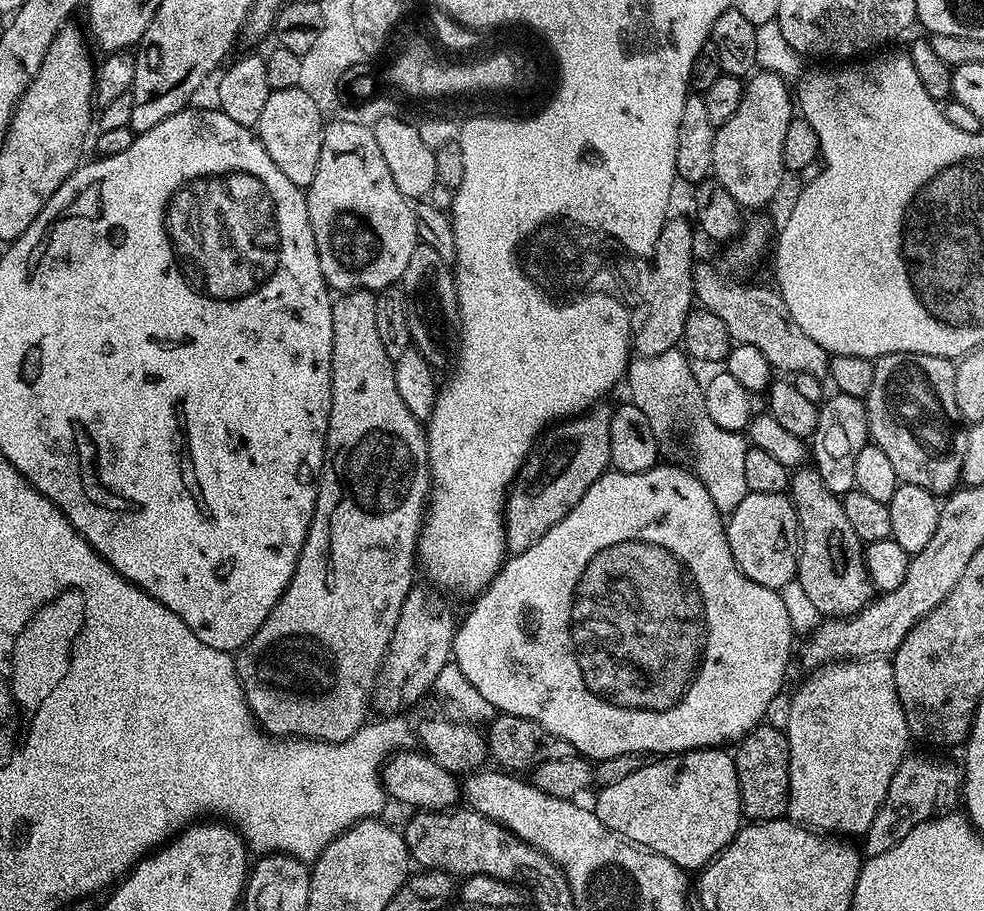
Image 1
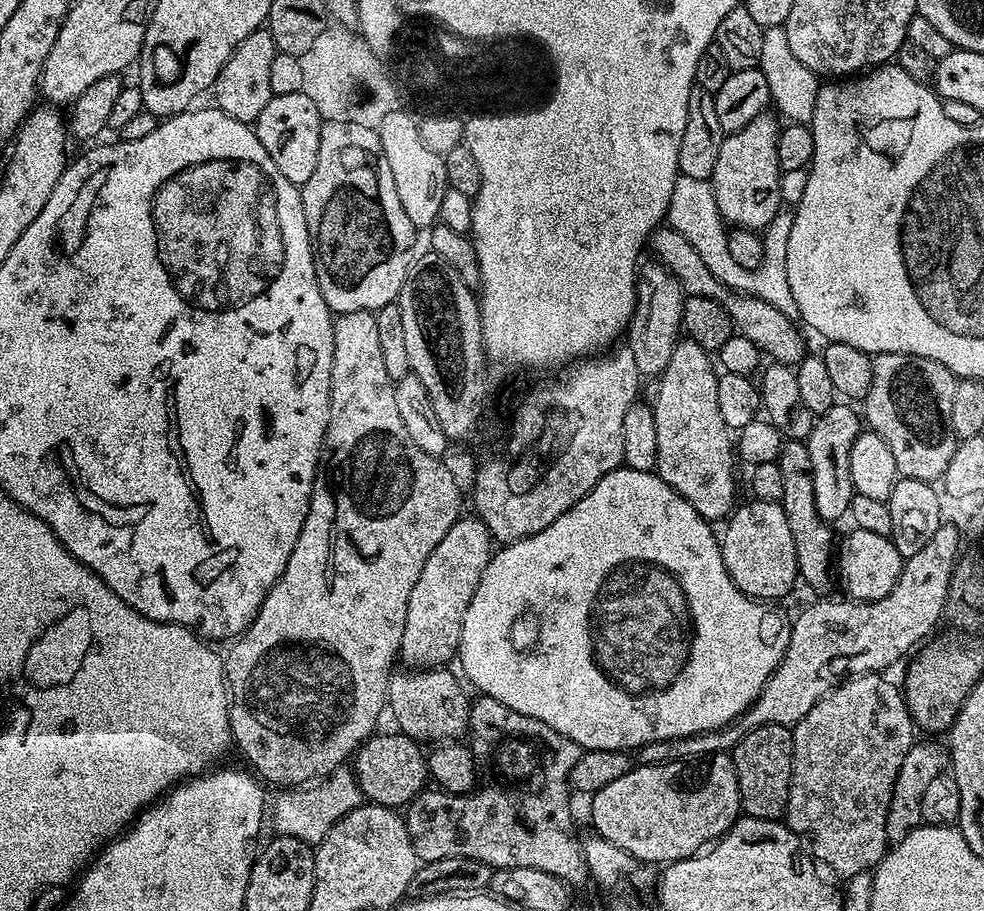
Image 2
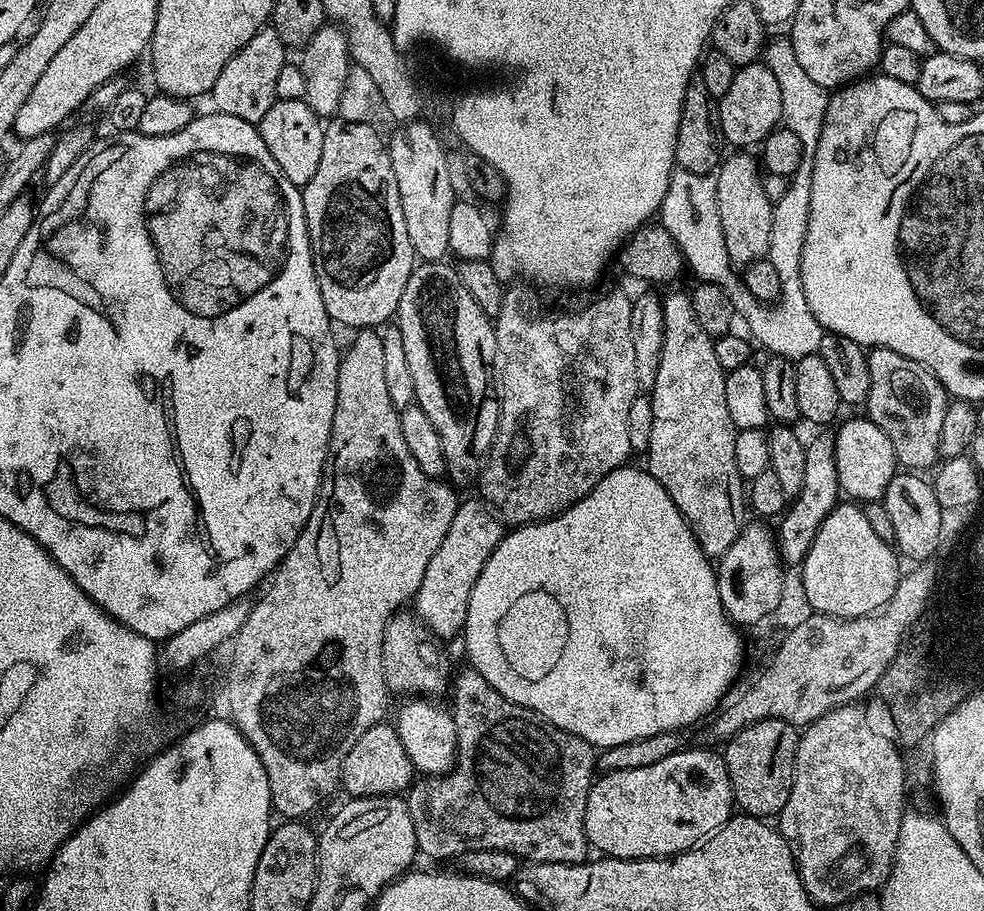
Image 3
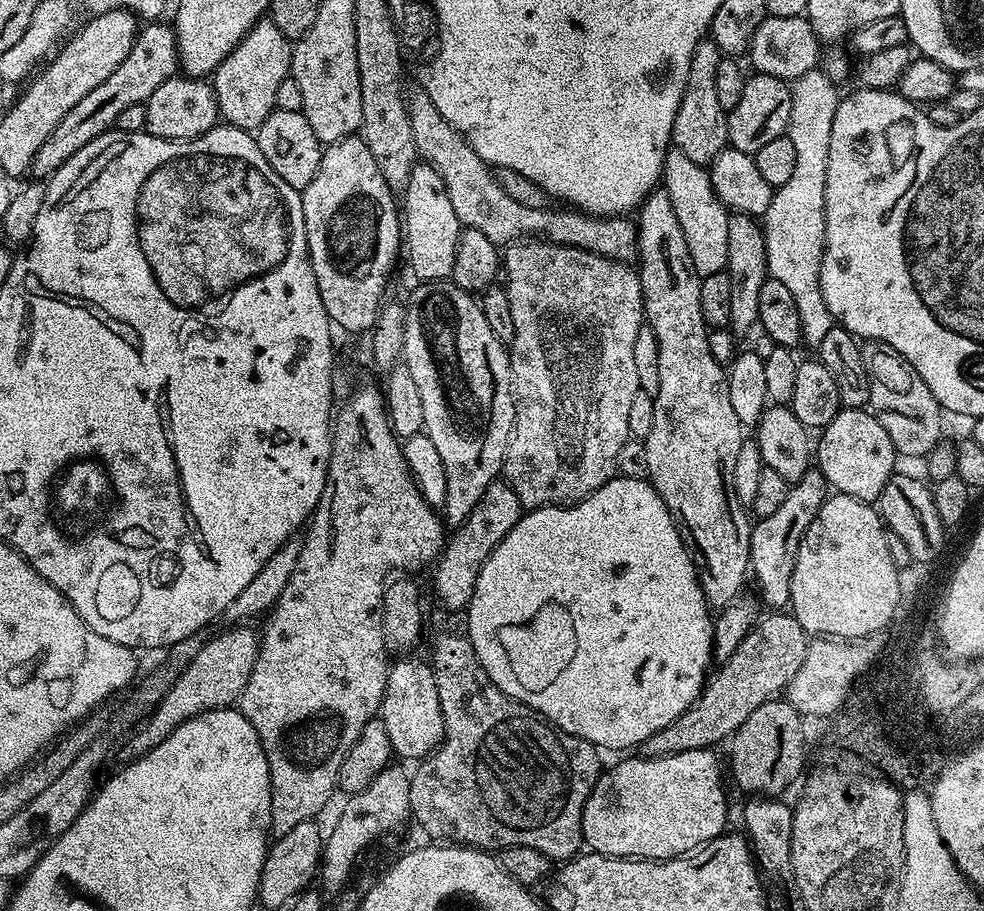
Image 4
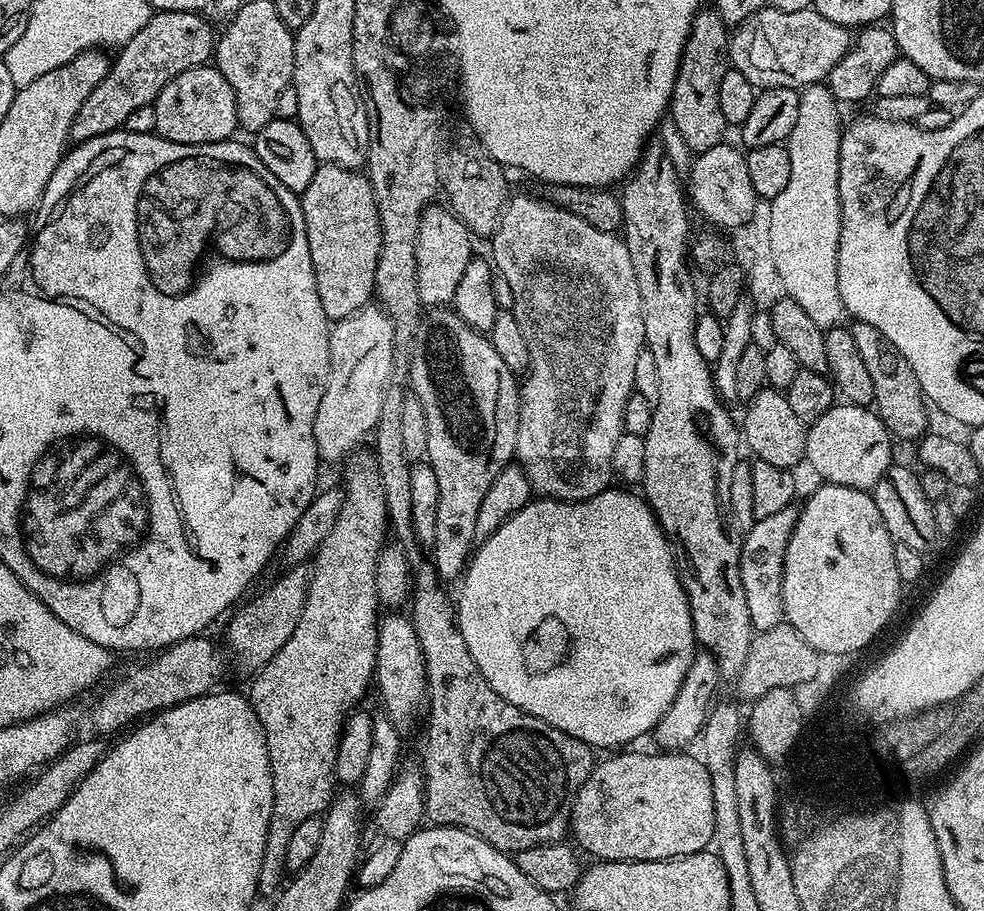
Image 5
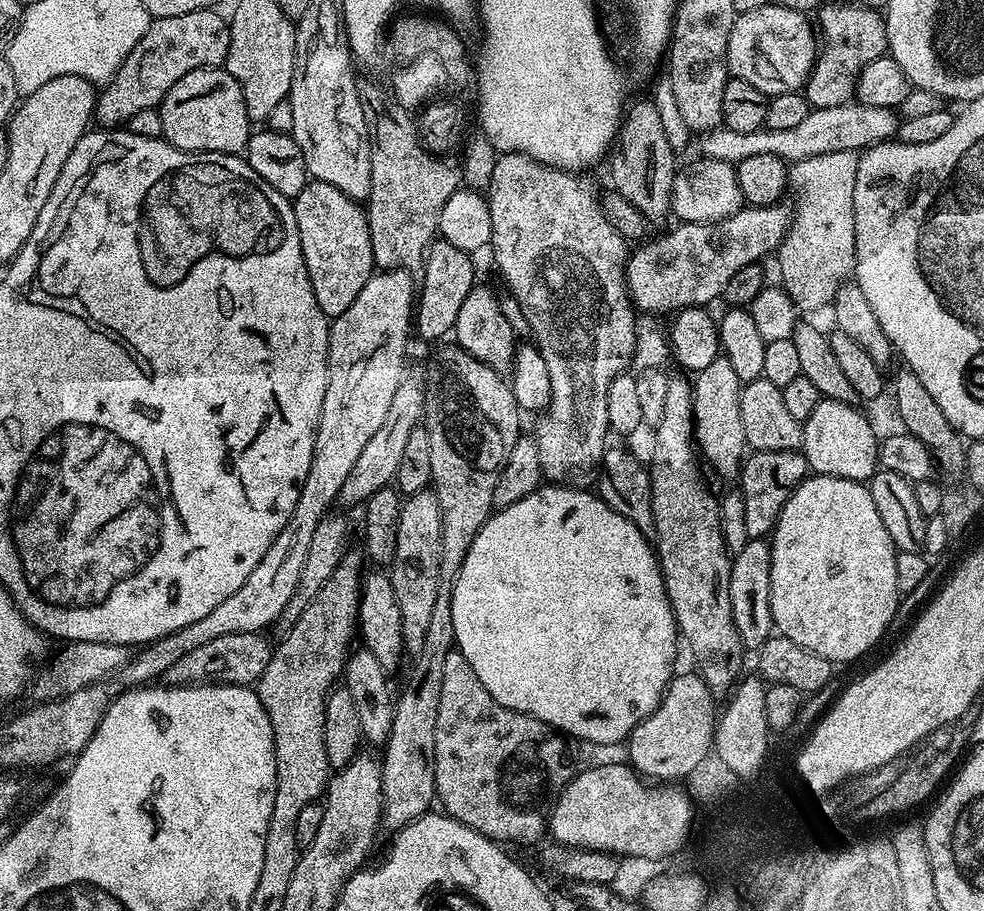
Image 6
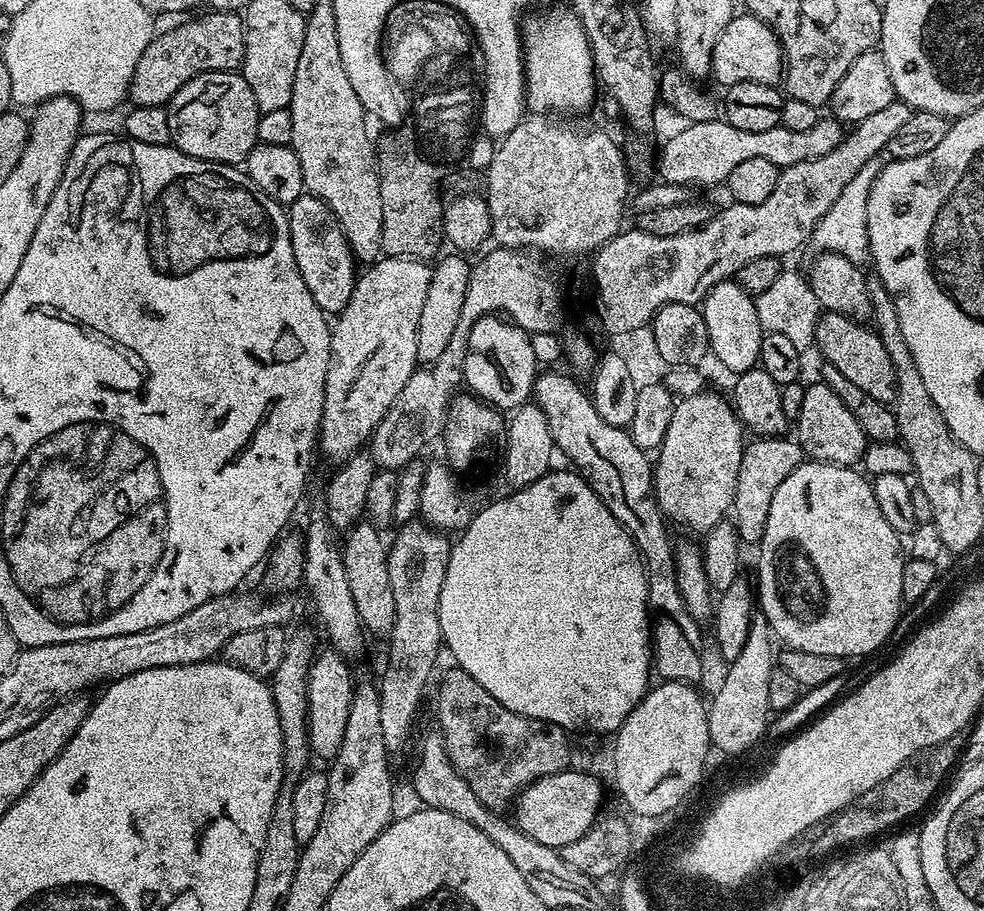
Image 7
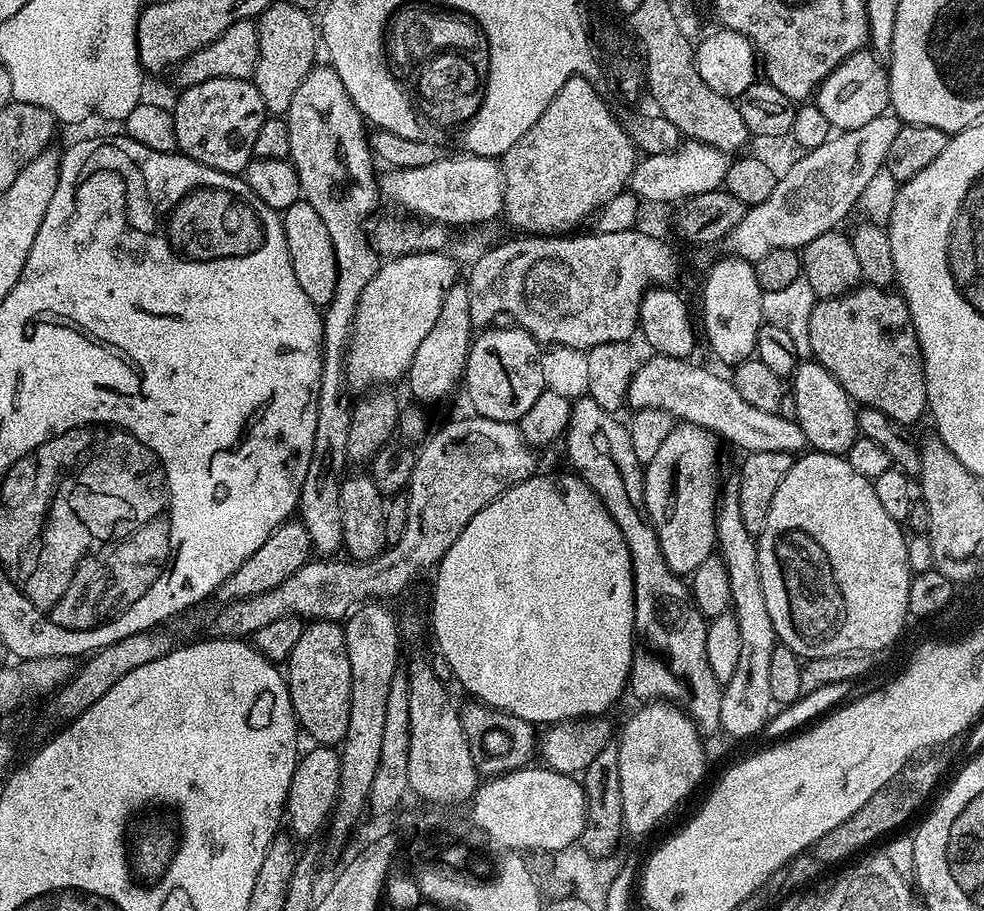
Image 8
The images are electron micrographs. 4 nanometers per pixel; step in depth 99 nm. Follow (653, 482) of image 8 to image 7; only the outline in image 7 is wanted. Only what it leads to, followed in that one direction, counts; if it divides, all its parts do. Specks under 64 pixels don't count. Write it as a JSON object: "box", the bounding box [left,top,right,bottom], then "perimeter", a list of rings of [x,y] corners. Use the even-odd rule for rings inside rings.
{"box":[654,390,746,534],"perimeter":[[[702,390],[693,396],[676,400],[666,438],[654,456],[654,495],[661,514],[665,521],[697,534],[709,532],[718,521],[731,513],[734,486],[738,486],[738,466],[742,463],[746,443],[746,429],[736,415],[735,408],[725,397],[723,400],[718,393],[708,391]]]}

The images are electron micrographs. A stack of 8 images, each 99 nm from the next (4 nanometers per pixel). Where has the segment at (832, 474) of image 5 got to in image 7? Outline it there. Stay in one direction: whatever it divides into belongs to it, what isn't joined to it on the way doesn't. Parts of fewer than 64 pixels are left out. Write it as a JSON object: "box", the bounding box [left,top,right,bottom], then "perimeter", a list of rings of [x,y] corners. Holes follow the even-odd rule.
{"box":[794,383,866,465],"perimeter":[[[809,383],[805,387],[802,414],[798,414],[794,422],[794,432],[796,428],[795,435],[804,448],[804,455],[813,460],[821,460],[823,464],[855,465],[863,457],[866,447],[862,426],[858,426],[858,418],[854,418],[850,410],[846,410],[842,398],[838,398],[838,394],[834,394],[828,384],[815,383]]]}

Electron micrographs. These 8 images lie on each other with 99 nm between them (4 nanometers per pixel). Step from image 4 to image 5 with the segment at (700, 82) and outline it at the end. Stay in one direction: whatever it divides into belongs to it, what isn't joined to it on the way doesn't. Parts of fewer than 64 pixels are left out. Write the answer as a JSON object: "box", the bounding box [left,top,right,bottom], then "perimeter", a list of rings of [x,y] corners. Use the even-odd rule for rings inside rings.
{"box":[670,6,730,154],"perimeter":[[[708,6],[697,12],[682,50],[670,105],[670,118],[694,154],[708,151],[725,139],[726,125],[722,118],[722,106],[718,106],[718,86],[722,86],[722,74],[726,74],[730,67],[729,52],[730,28],[722,22],[715,7]]]}

